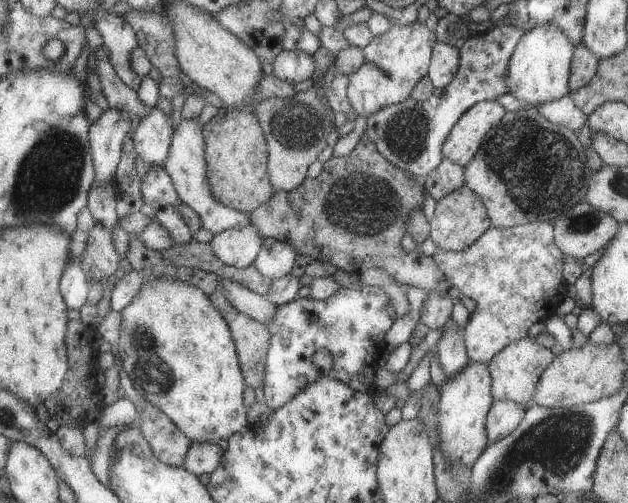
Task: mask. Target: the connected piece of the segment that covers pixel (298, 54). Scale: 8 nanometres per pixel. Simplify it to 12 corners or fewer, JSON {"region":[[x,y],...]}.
{"region":[[279,52],[272,75],[291,85],[312,78],[313,56]]}

